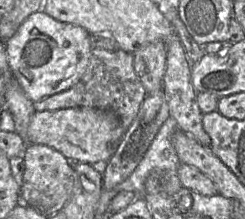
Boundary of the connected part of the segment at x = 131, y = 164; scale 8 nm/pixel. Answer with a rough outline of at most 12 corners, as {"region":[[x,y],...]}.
{"region":[[163,90],[146,96],[114,155],[104,190],[133,173],[169,117]]}

